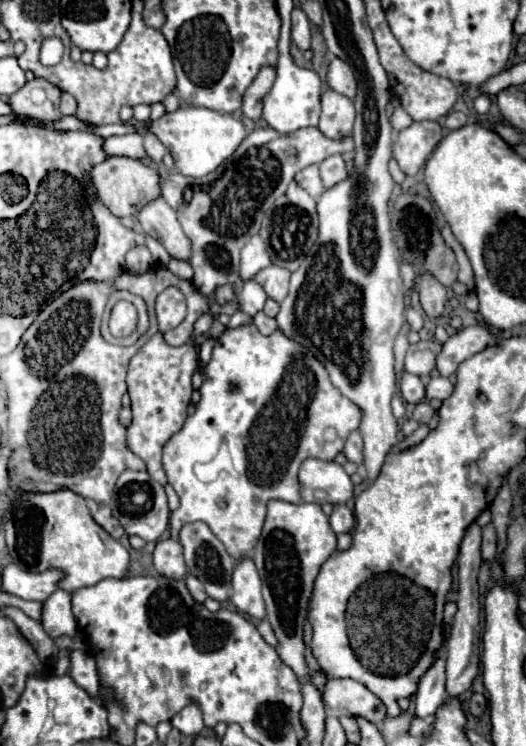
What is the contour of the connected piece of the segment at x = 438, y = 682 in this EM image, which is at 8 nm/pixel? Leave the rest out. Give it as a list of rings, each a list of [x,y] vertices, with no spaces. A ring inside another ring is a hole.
[[[442,648],[438,652],[436,662],[432,664],[432,668],[420,680],[420,686],[418,686],[418,692],[416,692],[416,710],[414,710],[414,716],[418,716],[418,718],[432,716],[436,712],[436,708],[442,702],[448,700],[444,654],[446,654],[446,648]]]

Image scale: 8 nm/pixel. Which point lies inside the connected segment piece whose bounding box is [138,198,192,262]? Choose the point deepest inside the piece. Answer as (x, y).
(157, 219)

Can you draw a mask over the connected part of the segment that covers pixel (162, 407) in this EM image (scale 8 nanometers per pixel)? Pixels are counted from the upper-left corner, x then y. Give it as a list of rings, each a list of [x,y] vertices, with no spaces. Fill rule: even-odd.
[[[160,332],[154,334],[130,360],[126,384],[132,402],[132,424],[126,430],[126,444],[144,460],[146,472],[152,476],[152,480],[162,486],[166,486],[162,446],[182,428],[186,420],[186,408],[192,396],[190,378],[198,368],[198,348],[194,344],[186,342],[182,346],[170,346],[164,342]]]

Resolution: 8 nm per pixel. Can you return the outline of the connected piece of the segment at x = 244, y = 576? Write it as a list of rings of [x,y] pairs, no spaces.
[[[252,558],[240,560],[232,574],[232,588],[234,588],[232,604],[240,612],[244,612],[252,618],[258,618],[258,620],[262,620],[266,616],[260,586],[262,586],[260,576],[256,572],[256,566],[252,564]]]

